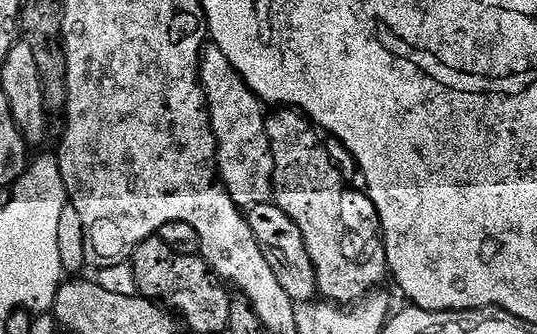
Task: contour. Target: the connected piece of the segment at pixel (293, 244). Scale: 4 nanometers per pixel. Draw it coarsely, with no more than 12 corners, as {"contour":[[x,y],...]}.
{"contour":[[272,201],[247,218],[267,265],[297,305],[319,295],[299,225]]}

